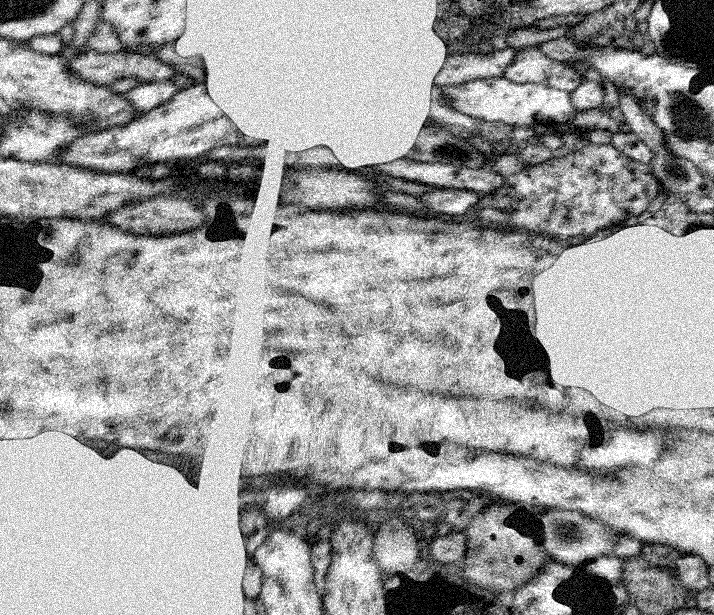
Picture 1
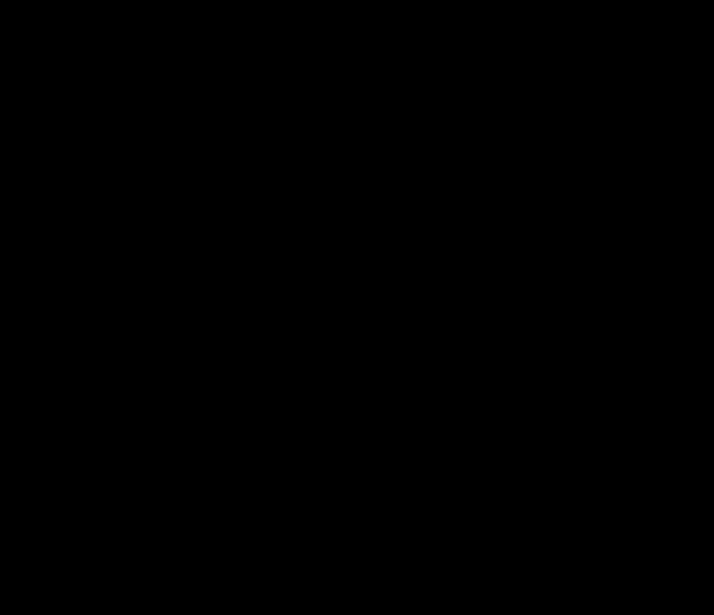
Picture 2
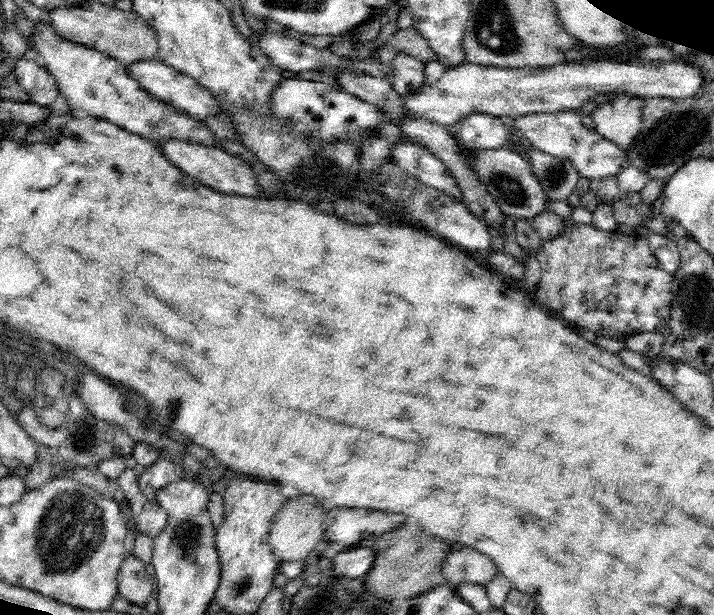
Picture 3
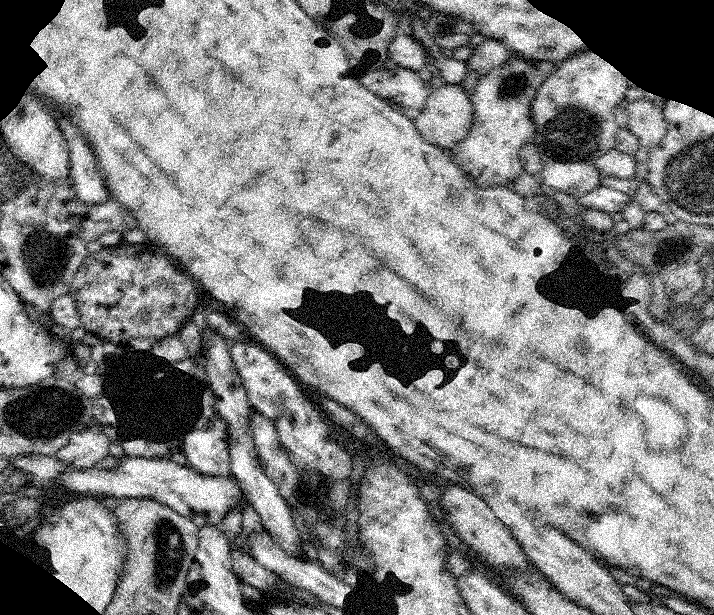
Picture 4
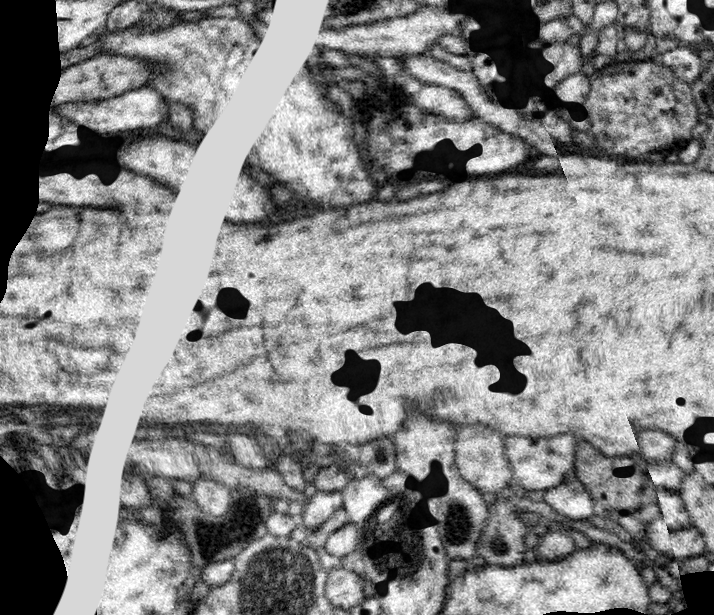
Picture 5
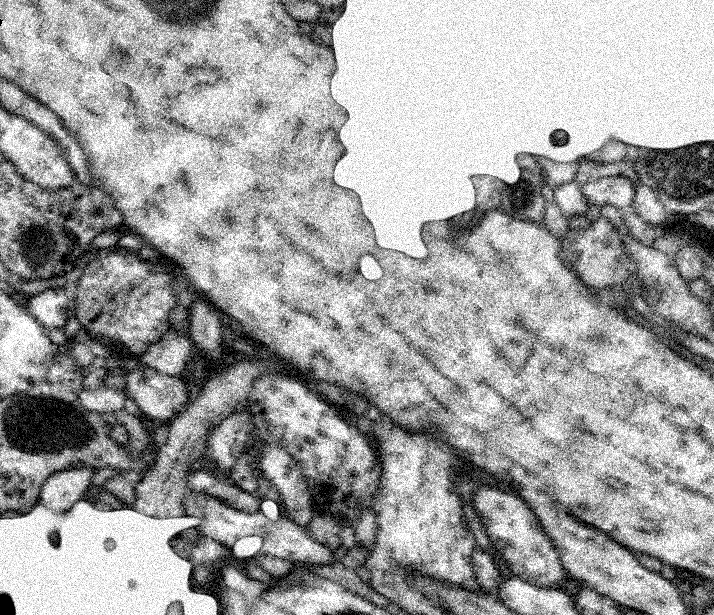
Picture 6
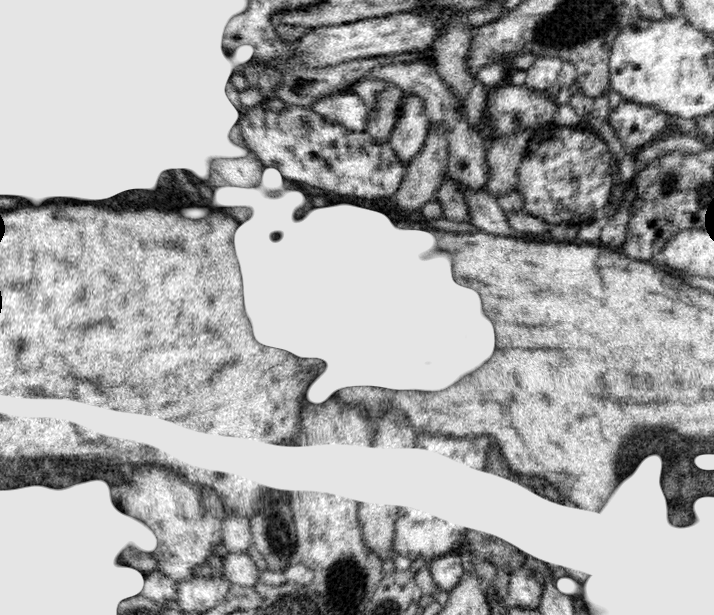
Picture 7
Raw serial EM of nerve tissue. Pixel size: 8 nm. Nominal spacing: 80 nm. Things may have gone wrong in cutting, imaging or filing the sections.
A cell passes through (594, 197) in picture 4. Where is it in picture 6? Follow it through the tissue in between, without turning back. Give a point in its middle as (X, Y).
(616, 190)

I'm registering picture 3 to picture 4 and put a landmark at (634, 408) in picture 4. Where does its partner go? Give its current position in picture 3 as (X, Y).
(32, 279)

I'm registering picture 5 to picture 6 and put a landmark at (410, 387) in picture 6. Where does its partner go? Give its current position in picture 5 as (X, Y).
(378, 246)

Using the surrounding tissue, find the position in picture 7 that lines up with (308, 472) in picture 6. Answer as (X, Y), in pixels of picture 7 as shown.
(322, 127)

